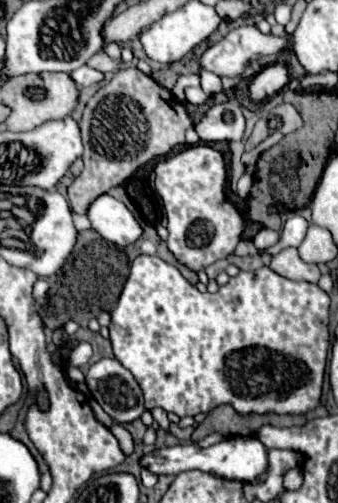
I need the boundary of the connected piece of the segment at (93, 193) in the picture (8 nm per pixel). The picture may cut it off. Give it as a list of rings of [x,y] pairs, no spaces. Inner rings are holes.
[[[135,66],[119,70],[107,84],[103,84],[97,94],[89,100],[83,118],[81,118],[81,136],[83,136],[83,172],[73,180],[69,190],[69,204],[75,214],[87,214],[87,206],[99,198],[99,194],[107,194],[111,188],[123,184],[127,178],[131,178],[141,166],[145,166],[155,156],[169,154],[175,146],[185,142],[185,130],[191,126],[191,118],[181,102],[177,98],[161,88],[151,76],[143,74]]]

